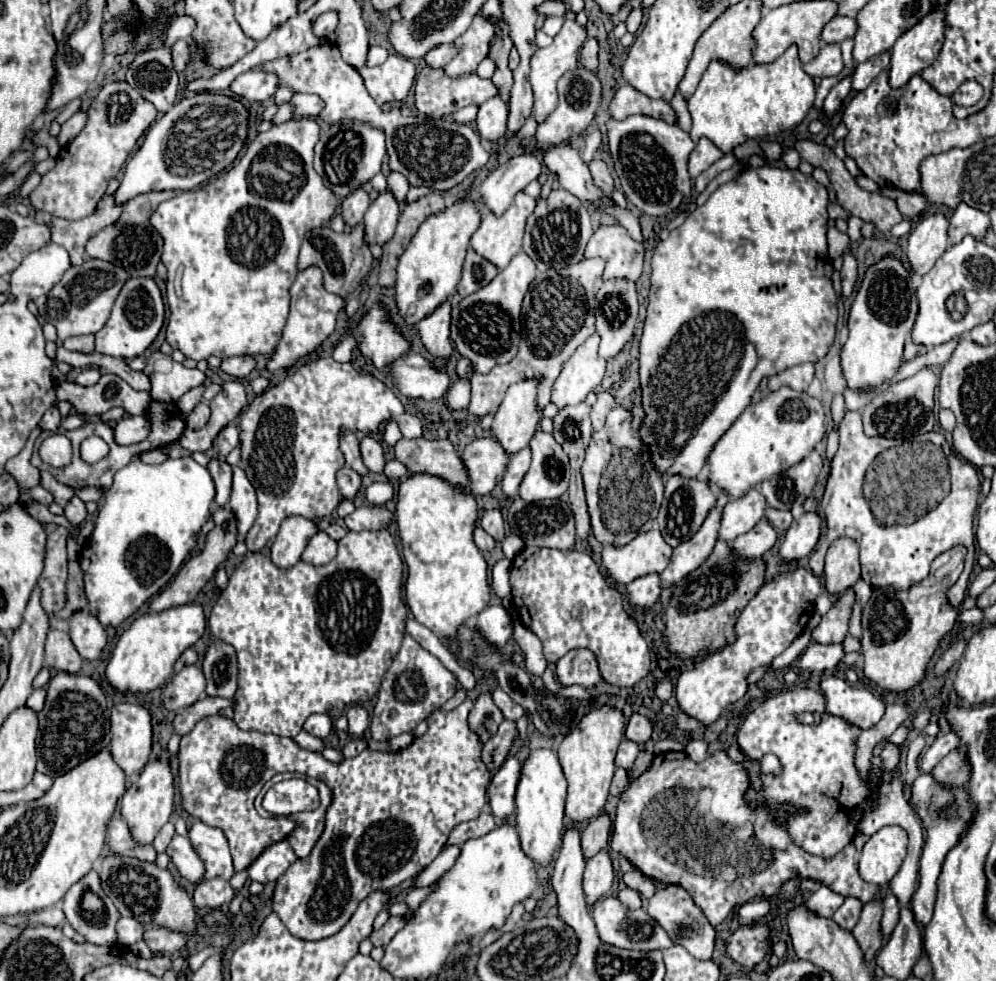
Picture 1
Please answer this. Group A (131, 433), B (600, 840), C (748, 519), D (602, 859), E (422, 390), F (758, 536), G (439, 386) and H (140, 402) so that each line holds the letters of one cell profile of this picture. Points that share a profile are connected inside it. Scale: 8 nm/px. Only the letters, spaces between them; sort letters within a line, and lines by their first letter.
A
B
C
D
E G
F
H

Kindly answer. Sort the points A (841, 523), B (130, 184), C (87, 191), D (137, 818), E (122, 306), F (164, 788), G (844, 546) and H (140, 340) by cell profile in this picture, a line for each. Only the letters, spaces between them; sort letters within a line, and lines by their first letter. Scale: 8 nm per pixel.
A
B
C
D F
E H
G

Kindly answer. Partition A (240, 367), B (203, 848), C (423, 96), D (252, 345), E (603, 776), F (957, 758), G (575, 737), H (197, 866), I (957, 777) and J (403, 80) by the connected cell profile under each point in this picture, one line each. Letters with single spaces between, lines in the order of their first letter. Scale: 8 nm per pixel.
A
B
C
D
E G
F I
H
J

